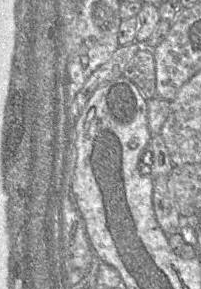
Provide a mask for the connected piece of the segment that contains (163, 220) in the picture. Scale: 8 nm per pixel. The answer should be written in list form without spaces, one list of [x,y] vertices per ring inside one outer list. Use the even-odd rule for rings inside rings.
[[[168,175],[154,179],[153,208],[156,220],[163,232],[170,236],[179,231],[180,212],[176,201],[168,189]]]

